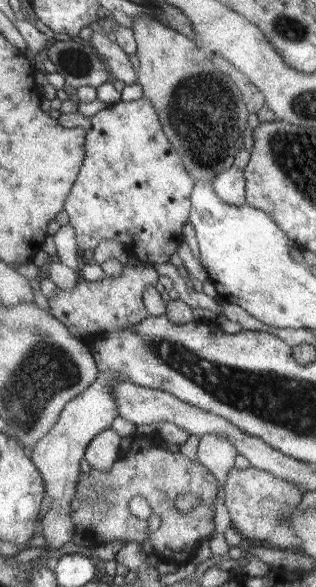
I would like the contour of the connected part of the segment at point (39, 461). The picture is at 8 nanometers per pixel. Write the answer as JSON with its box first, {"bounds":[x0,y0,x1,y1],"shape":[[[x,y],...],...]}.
{"bounds":[27,372,122,551],"shape":[[[98,372],[94,382],[84,392],[66,403],[56,423],[33,448],[27,451],[30,462],[41,475],[44,483],[45,505],[40,516],[42,526],[37,532],[42,539],[40,549],[45,551],[60,549],[76,533],[69,518],[69,501],[77,486],[79,462],[84,459],[86,444],[90,443],[97,433],[110,428],[112,419],[118,416],[112,393],[114,393],[114,385],[120,381],[122,380],[117,377],[117,373]]]}

